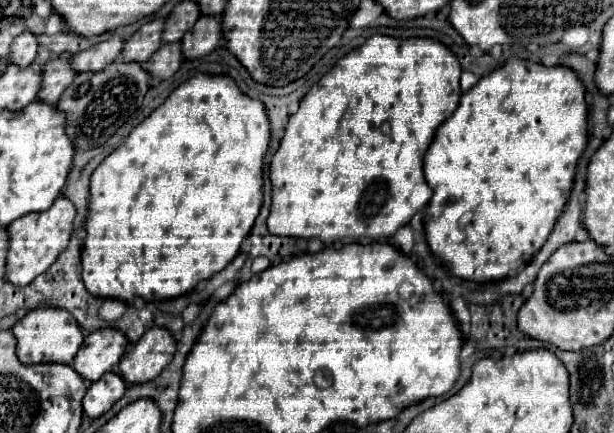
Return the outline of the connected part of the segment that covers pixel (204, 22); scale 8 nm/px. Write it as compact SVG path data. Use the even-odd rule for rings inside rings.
M199 17L191 31L181 39L181 51L187 61L209 55L221 43L221 21L219 17Z

